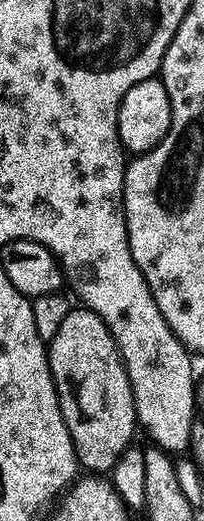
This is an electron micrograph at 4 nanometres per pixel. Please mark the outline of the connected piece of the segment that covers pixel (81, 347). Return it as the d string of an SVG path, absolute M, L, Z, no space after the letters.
M73 307L70 315L58 326L52 341L47 342L48 366L56 384L58 403L62 411L62 419L70 431L70 439L74 443L76 460L84 465L89 474L104 475L118 463L118 459L133 444L132 436L138 433L134 395L130 387L128 372L120 357L118 347L106 327L106 323L98 314L87 307Z

